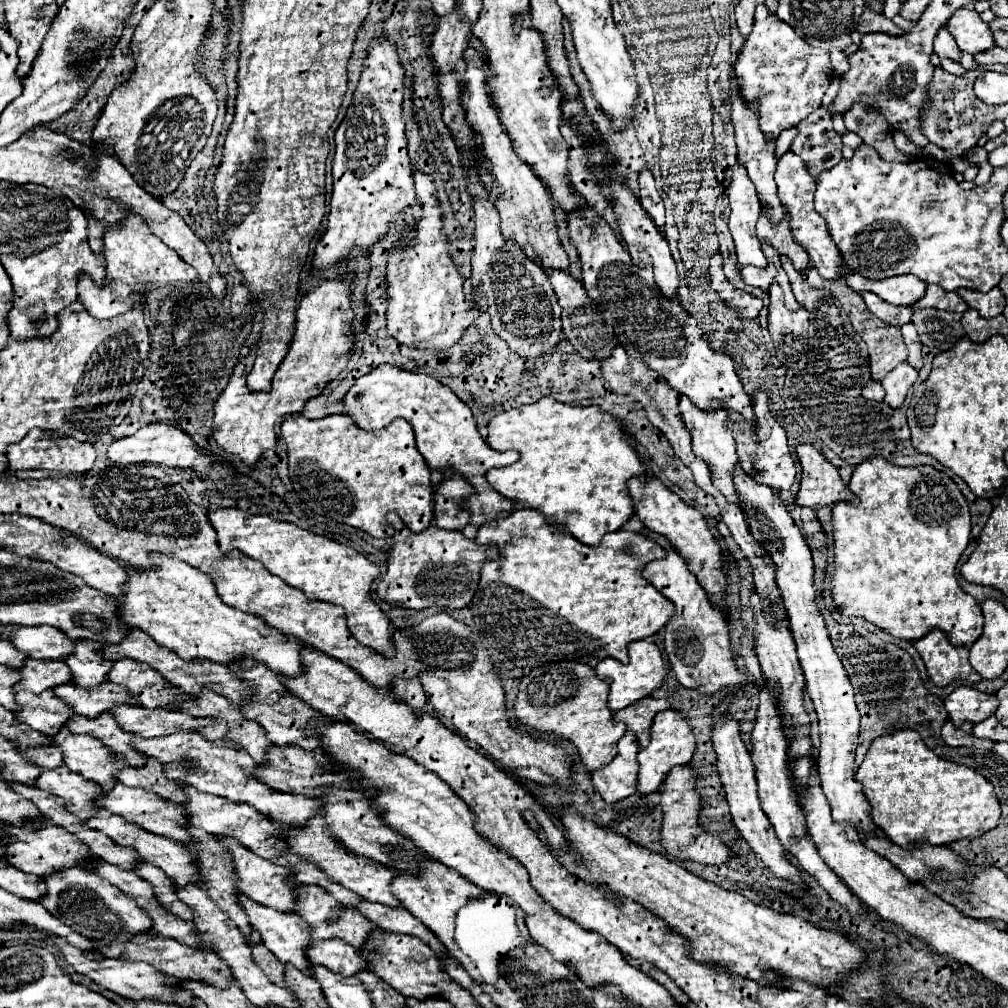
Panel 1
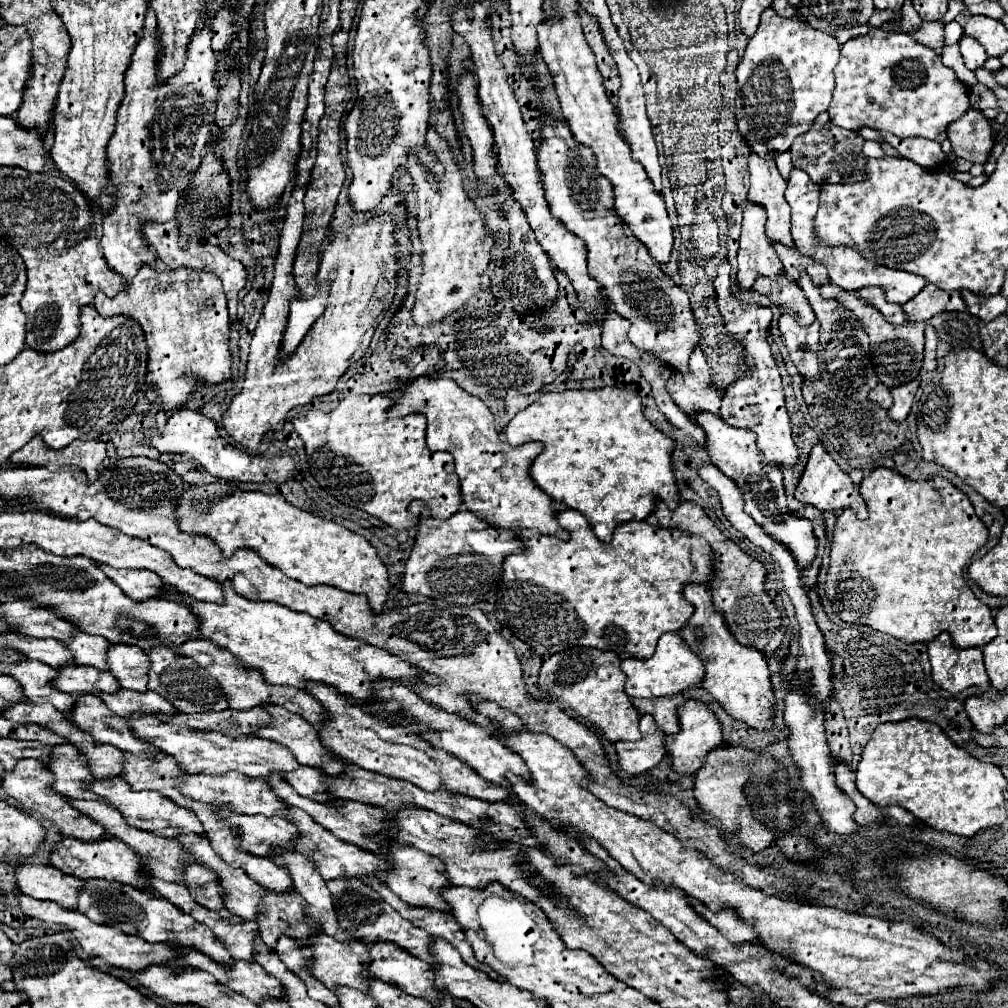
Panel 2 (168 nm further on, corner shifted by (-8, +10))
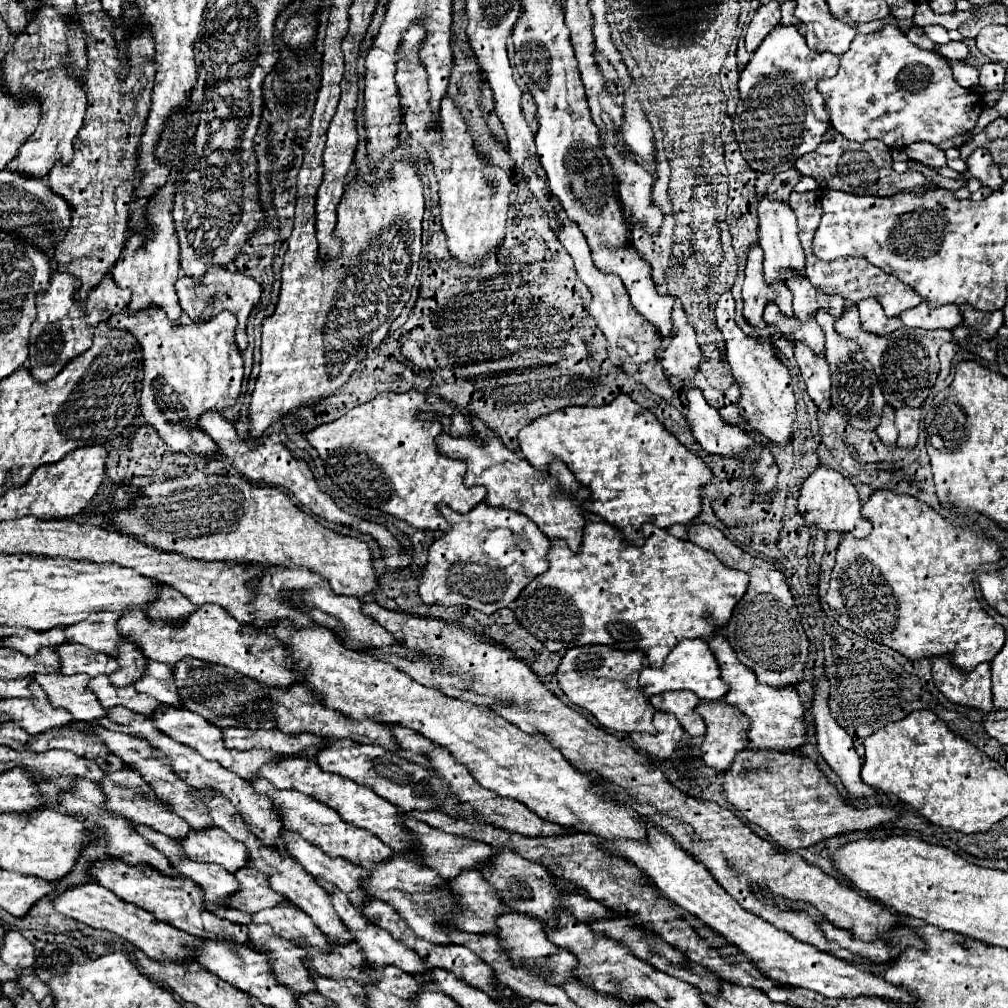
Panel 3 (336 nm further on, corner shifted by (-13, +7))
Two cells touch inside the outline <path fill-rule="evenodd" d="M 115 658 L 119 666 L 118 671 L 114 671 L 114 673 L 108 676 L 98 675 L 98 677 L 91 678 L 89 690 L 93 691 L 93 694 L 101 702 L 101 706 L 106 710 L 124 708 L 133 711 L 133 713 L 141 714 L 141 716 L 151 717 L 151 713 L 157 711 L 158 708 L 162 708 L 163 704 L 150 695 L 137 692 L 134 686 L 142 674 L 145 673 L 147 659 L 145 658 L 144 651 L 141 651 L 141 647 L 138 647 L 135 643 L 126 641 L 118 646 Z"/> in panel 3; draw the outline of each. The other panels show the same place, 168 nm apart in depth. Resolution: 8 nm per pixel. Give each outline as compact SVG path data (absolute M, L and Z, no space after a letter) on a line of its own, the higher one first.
M126 641L118 646L118 652L115 653L118 663L118 671L108 675L108 679L115 687L134 686L137 680L145 673L147 659L144 651L135 643Z
M105 675L91 678L89 690L93 691L106 710L124 708L141 716L151 717L151 713L163 706L150 695L137 692L135 686L115 687Z

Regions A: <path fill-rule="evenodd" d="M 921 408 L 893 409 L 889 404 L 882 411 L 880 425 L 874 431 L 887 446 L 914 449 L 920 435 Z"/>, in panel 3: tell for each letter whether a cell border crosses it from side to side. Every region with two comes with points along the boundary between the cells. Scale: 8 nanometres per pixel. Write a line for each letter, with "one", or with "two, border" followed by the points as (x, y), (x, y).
A: two, border (895, 409), (896, 427), (896, 445)

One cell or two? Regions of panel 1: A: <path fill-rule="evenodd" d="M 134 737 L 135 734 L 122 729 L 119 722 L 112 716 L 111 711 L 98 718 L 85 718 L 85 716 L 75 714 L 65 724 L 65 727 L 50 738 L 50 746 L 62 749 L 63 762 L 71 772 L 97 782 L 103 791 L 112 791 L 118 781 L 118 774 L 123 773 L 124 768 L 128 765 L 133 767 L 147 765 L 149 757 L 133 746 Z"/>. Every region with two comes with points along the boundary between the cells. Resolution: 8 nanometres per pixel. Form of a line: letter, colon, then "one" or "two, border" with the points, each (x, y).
A: two, border (65, 727), (73, 733), (89, 734), (99, 739), (118, 755), (122, 756), (129, 764)

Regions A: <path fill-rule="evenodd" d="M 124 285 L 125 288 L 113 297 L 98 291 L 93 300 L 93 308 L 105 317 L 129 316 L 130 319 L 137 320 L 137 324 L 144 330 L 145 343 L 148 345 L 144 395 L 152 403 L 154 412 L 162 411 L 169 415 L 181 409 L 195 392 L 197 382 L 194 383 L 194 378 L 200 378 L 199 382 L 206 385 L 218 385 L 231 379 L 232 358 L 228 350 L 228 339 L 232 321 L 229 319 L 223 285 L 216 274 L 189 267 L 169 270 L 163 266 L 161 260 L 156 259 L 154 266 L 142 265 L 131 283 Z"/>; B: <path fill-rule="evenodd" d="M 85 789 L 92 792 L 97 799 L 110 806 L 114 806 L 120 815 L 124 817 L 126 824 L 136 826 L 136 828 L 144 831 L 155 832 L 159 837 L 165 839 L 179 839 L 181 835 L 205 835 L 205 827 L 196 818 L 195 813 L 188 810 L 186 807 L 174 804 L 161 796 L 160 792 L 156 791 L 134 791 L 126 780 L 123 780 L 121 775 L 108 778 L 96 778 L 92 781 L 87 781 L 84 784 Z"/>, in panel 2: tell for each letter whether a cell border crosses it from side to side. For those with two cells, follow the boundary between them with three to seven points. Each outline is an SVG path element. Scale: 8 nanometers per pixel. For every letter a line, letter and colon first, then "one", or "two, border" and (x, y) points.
A: one
B: one

